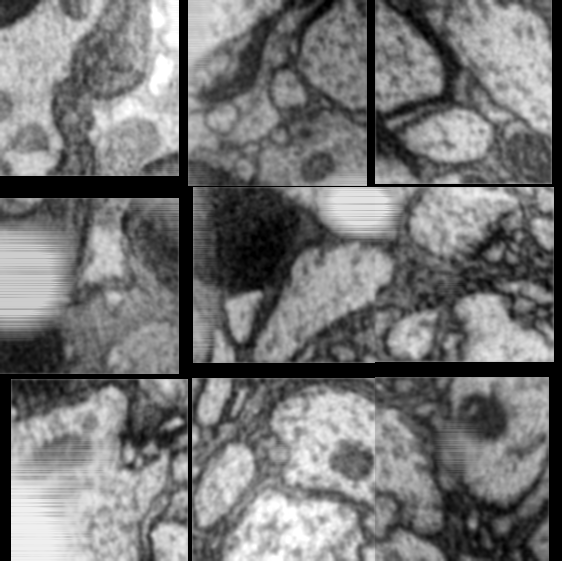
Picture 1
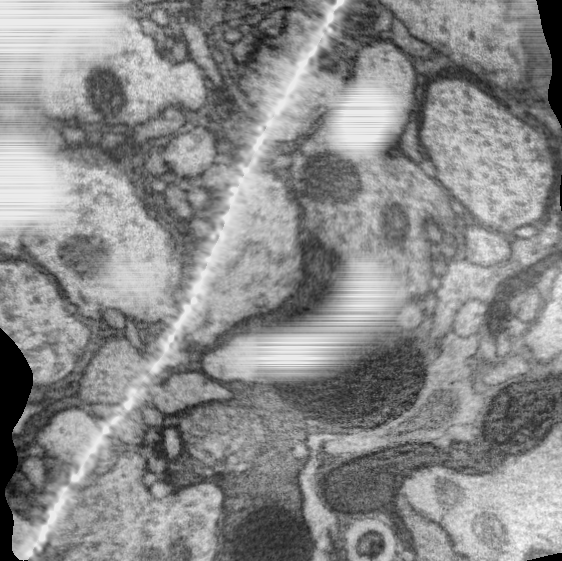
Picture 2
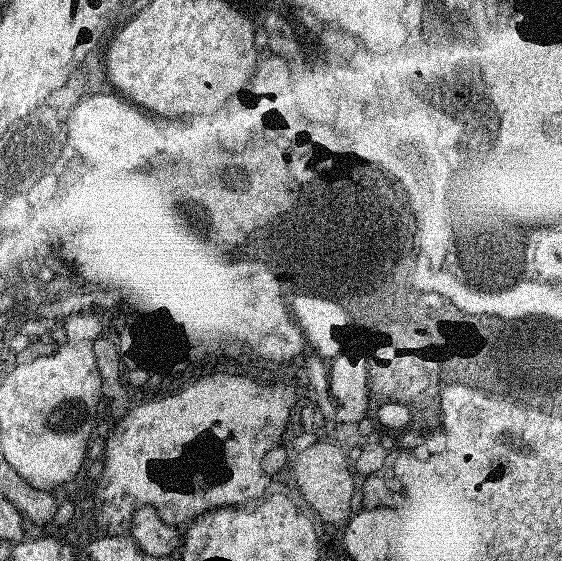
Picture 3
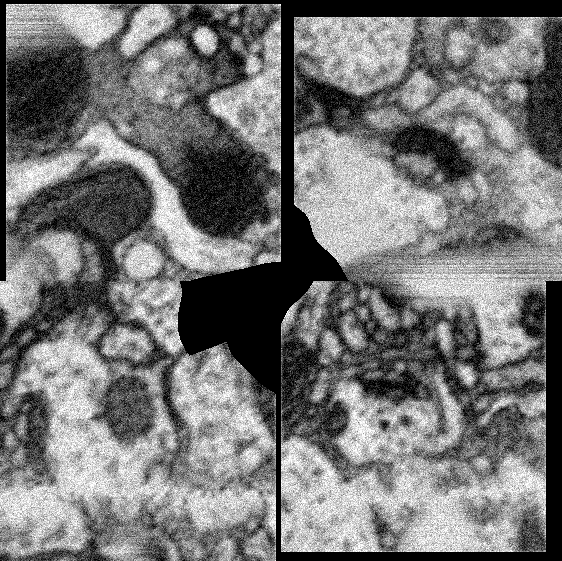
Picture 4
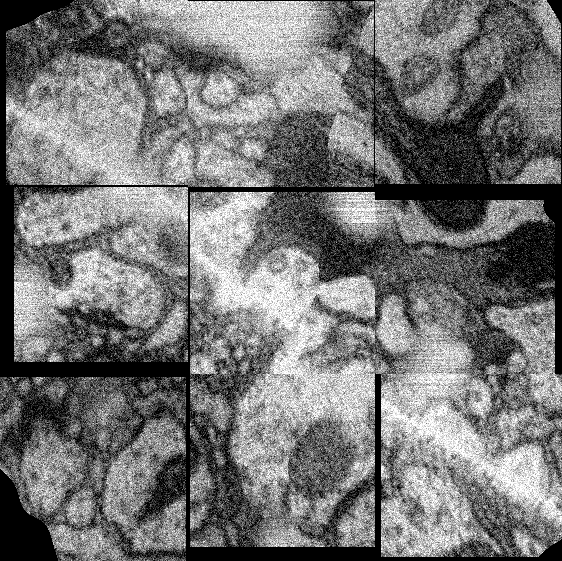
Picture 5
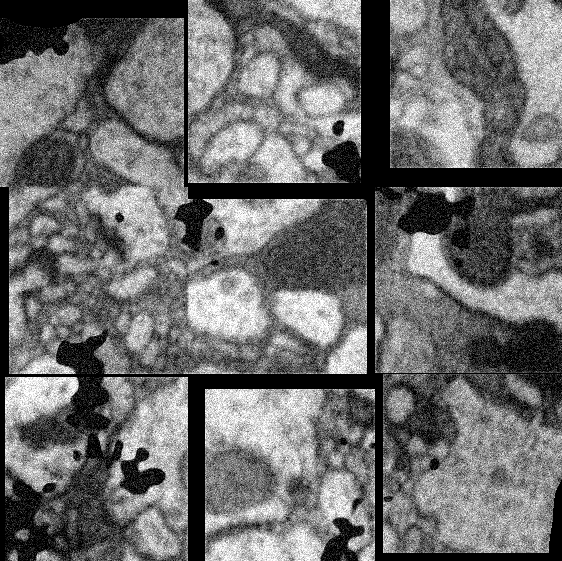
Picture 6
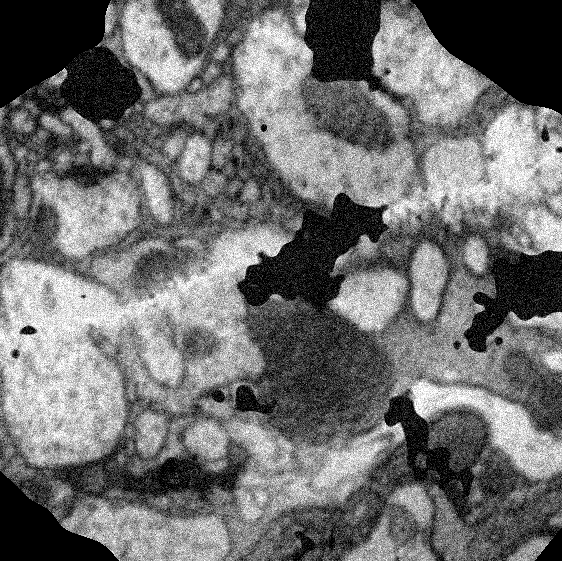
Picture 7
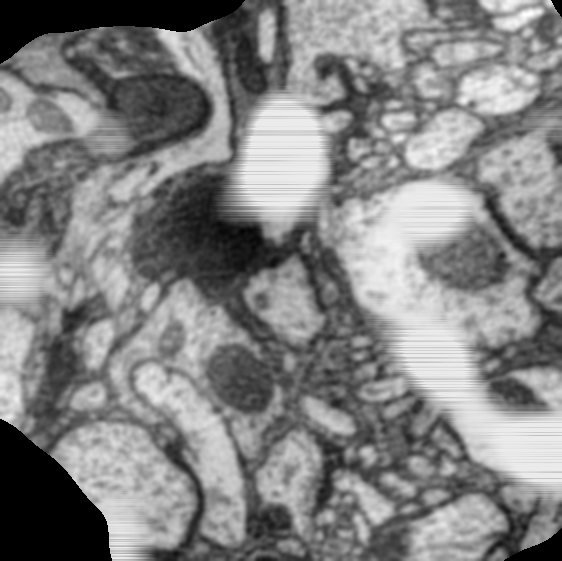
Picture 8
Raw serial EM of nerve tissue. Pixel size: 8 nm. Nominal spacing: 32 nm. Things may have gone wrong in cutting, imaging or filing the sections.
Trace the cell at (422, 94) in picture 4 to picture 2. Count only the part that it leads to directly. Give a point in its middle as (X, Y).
(483, 246)

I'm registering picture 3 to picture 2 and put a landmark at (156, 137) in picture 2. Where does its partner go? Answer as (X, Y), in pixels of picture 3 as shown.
(117, 372)

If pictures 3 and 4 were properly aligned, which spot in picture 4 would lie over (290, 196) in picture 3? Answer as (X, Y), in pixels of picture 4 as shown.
(533, 67)

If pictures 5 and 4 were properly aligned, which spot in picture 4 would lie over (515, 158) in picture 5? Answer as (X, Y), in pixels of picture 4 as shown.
(158, 249)

